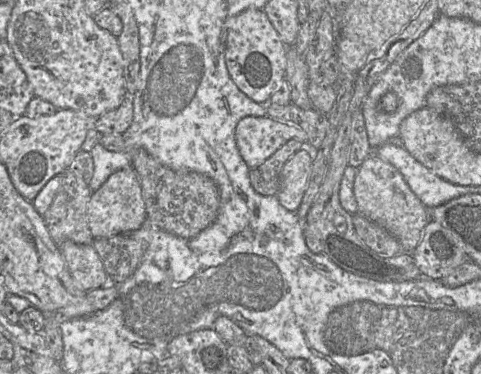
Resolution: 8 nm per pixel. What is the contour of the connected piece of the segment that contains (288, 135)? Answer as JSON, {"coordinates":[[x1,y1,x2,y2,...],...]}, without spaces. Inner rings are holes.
{"coordinates":[[246,116,236,125,235,139,239,153,247,166,258,167,291,139,303,142,314,161,318,149,311,146,303,129,277,121,269,116]]}

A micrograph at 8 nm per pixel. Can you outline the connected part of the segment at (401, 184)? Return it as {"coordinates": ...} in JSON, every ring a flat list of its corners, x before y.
{"coordinates":[[371,154,357,168,353,193,358,213,385,228,399,241,405,253,414,251,422,238,423,229,430,221,429,210,392,164]]}

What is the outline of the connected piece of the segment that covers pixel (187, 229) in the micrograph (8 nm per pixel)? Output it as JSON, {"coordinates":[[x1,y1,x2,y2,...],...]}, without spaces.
{"coordinates":[[144,148,128,149,146,208,146,223,156,229,189,239,209,227,217,218,220,191,208,176,195,171,176,171,153,158]]}

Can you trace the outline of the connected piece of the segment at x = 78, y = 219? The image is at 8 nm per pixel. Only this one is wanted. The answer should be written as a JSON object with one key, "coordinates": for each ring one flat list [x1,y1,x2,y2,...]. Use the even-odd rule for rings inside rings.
{"coordinates":[[68,169,59,177,59,189,43,215,47,230,57,246,66,240,92,244,94,237,87,220,87,204,92,190]]}

